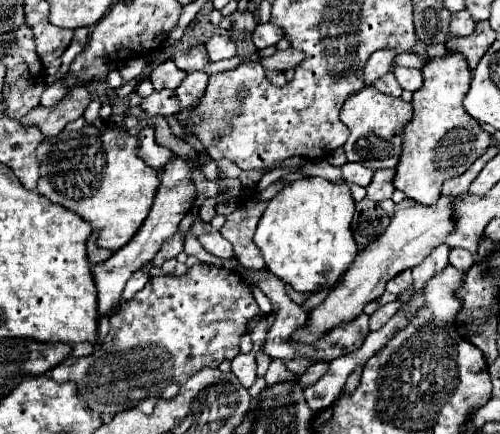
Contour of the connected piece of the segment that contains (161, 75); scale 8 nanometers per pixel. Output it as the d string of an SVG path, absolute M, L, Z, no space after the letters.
M167 60L167 62L159 64L159 66L151 72L149 80L151 80L153 88L159 92L159 90L163 90L163 88L175 90L175 88L183 82L185 76L187 76L187 74L185 74L183 70L179 70L179 68L173 64L173 60Z

